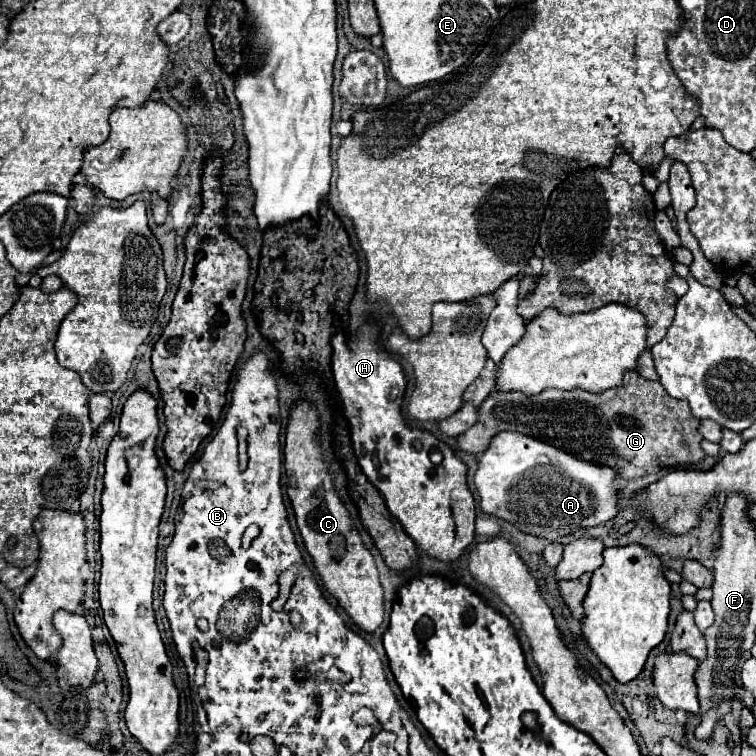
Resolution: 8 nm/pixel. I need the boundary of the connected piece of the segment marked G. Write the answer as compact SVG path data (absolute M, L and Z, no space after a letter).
M630 370L624 376L622 388L612 388L606 392L586 392L580 388L574 390L542 390L538 396L526 396L524 392L492 392L478 410L480 418L474 424L474 428L468 428L464 434L458 436L458 446L464 452L470 452L474 456L480 456L488 446L490 440L502 432L502 430L516 430L526 432L528 436L534 436L538 440L544 440L556 448L562 448L566 452L578 454L584 460L610 466L618 472L620 478L638 478L648 474L658 474L666 468L676 468L680 464L686 464L686 460L694 460L696 464L702 460L702 448L700 448L700 434L698 434L698 420L690 414L690 406L686 400L676 400L672 396L666 396L660 382L652 382L642 378L638 372Z

